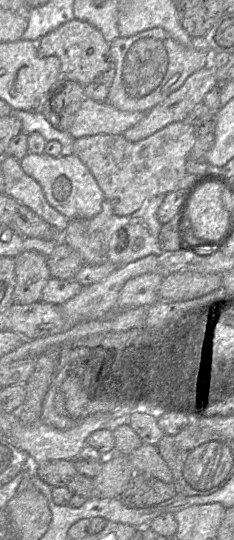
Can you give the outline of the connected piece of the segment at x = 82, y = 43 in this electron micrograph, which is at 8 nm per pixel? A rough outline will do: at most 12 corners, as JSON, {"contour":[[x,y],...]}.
{"contour":[[76,18],[36,42],[85,86],[109,69],[109,43]]}

